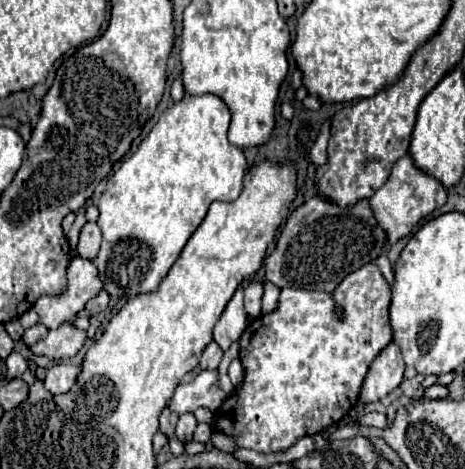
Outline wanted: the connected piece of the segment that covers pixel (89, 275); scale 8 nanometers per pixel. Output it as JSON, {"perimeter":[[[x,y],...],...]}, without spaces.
{"perimeter":[[[73,258],[67,268],[69,286],[61,296],[41,296],[33,310],[47,328],[57,328],[63,322],[75,318],[89,298],[101,292],[101,282],[97,278],[97,268],[83,258]]]}

